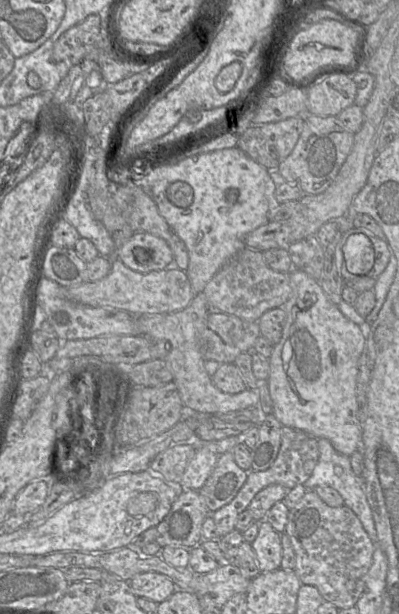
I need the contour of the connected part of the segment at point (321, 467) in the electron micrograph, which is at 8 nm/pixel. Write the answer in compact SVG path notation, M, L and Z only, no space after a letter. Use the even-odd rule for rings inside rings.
M317 438L319 458L310 477L304 482L307 490L316 486L329 486L343 498L344 505L358 517L369 538L376 544L377 534L368 504L363 481L358 480L348 456L337 452L329 440Z

